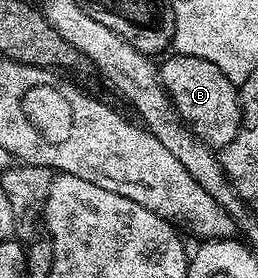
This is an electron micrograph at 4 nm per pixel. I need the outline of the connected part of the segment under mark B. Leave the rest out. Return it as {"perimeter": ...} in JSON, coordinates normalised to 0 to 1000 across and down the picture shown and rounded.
{"perimeter":[[[674,194],[636,230],[620,230],[624,302],[671,371],[674,396],[702,417],[713,453],[729,457],[767,500],[829,536],[864,536],[919,486],[934,460],[934,349],[926,313],[884,284],[833,234],[798,212],[736,198]]]}

